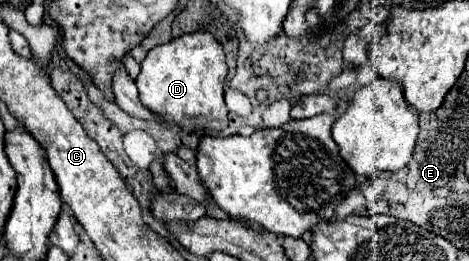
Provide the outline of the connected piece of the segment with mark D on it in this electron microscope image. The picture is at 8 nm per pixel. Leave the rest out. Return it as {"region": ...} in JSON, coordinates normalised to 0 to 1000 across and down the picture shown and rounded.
{"region":[[[412,123],[412,130],[390,130],[382,146],[369,146],[356,169],[322,184],[309,230],[301,238],[301,276],[288,314],[305,406],[313,406],[339,452],[369,467],[377,490],[386,490],[390,513],[407,513],[420,498],[467,506],[484,490],[484,406],[475,383],[480,299],[484,299],[484,245],[480,245],[480,207],[471,169],[446,123]]]}

